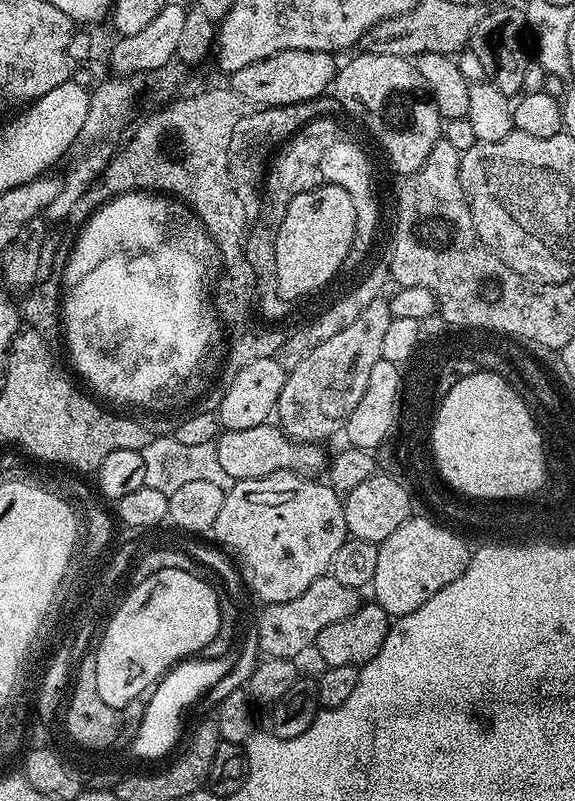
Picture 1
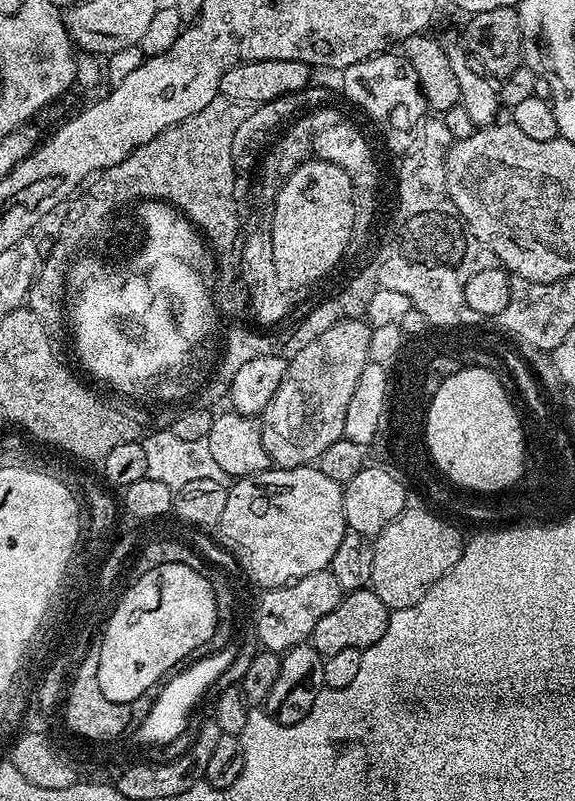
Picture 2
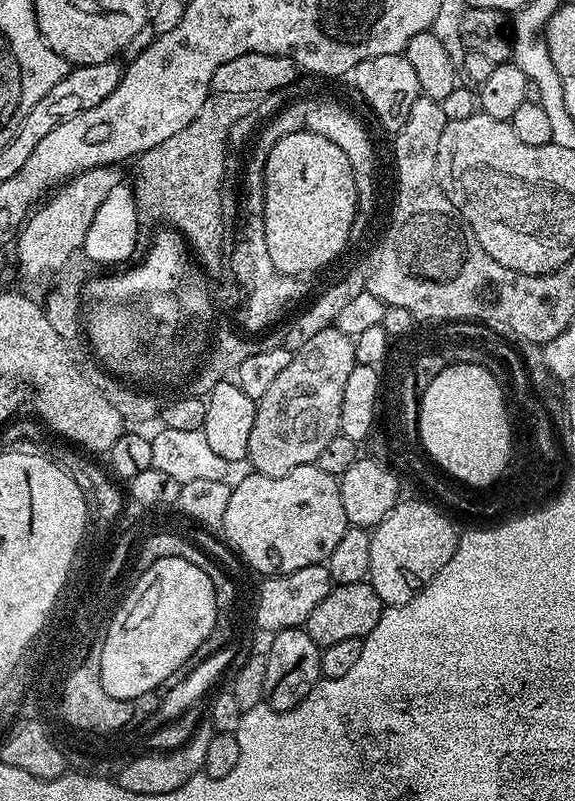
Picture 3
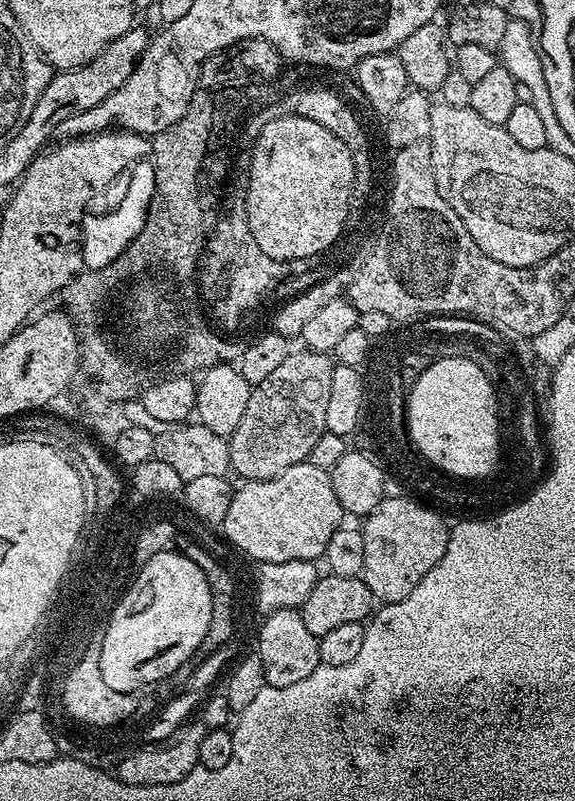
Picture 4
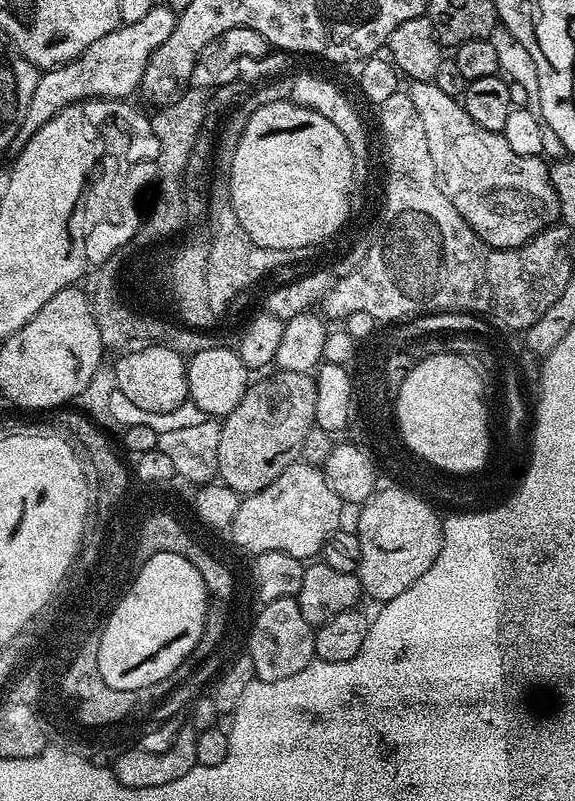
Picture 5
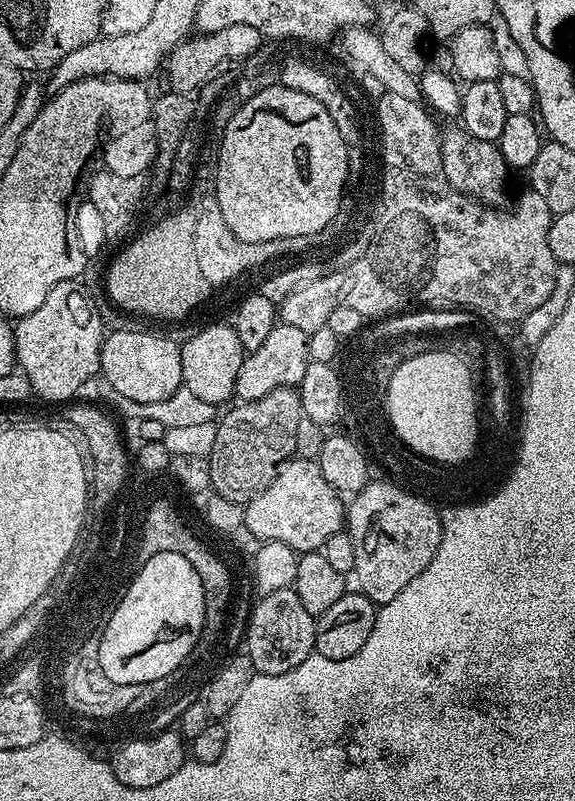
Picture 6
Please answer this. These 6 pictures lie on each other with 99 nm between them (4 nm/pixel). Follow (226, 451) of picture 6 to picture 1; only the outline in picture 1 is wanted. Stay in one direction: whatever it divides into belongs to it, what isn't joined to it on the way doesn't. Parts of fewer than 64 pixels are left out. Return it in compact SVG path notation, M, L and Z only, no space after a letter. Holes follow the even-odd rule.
M387 299L370 302L346 330L338 330L322 346L314 346L302 362L291 365L275 410L275 415L280 416L279 427L289 438L305 444L325 442L347 425L354 406L366 394L366 382L370 382L374 362L381 360L382 341L392 319L392 306Z

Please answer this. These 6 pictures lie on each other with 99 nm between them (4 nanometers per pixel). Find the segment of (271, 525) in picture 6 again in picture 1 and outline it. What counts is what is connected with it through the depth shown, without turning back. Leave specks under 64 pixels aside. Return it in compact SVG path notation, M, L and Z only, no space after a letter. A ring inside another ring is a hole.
M271 472L253 480L238 480L232 489L225 491L222 510L214 518L210 536L239 569L247 591L252 591L265 605L290 602L298 594L322 578L331 569L338 546L349 539L344 501L341 493L320 478L309 478L298 472Z

